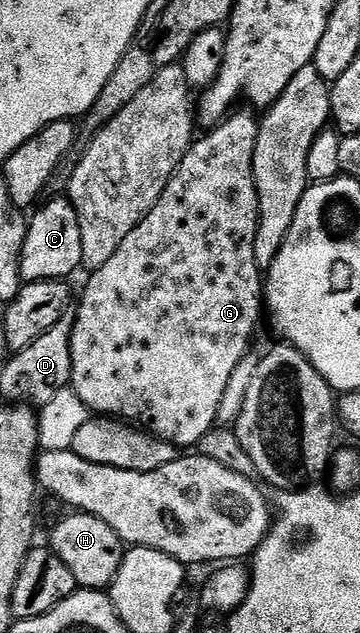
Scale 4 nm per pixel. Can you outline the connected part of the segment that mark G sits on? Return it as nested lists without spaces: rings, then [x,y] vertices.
[[[235,110],[226,116],[224,122],[211,127],[206,136],[195,138],[186,156],[174,170],[164,193],[160,193],[160,201],[152,205],[148,217],[120,241],[120,249],[104,261],[99,271],[89,276],[86,288],[82,291],[82,300],[74,311],[74,328],[70,338],[72,373],[70,386],[74,388],[76,397],[84,401],[84,405],[98,417],[113,417],[125,421],[145,432],[149,432],[162,442],[170,442],[179,449],[194,449],[202,442],[209,431],[215,430],[218,423],[218,406],[224,398],[224,389],[228,389],[228,381],[232,373],[236,373],[236,365],[251,350],[250,338],[258,327],[258,318],[264,315],[264,275],[256,261],[256,229],[258,228],[258,190],[254,180],[254,154],[258,140],[259,116],[253,110]]]

